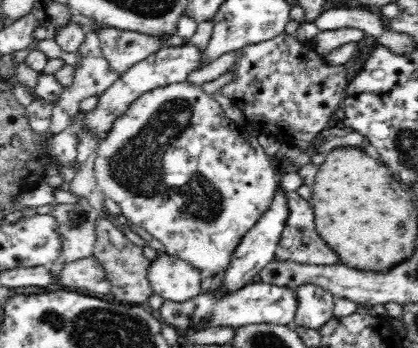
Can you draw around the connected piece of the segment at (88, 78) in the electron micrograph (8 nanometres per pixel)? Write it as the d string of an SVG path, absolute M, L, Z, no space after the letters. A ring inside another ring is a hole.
M84 27L85 40L79 47L81 60L74 70L73 84L69 88L64 88L59 101L53 106L53 114L51 118L50 129L53 135L64 132L70 126L70 118L73 117L80 110L80 103L91 96L99 97L119 78L118 72L113 72L109 68L108 60L104 57L101 50L101 41L99 35Z

